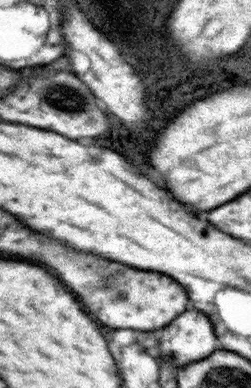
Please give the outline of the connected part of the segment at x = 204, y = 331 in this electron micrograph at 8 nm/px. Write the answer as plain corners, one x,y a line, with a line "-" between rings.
199,310
183,312
171,322
171,326
157,332
161,340
161,344
157,344
159,366
161,361
167,361
175,370
189,362
207,358
221,346
211,319

